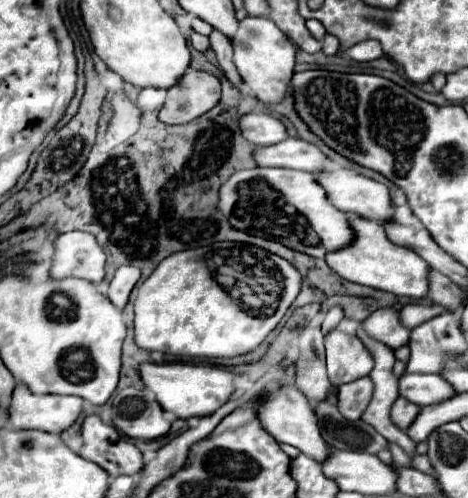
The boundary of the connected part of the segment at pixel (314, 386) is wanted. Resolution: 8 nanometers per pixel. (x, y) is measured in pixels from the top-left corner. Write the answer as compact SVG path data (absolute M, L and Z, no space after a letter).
M316 324L316 326L306 326L300 332L300 340L298 340L300 356L296 362L298 368L296 386L308 396L308 400L322 400L332 388L326 376L322 338L324 334Z

